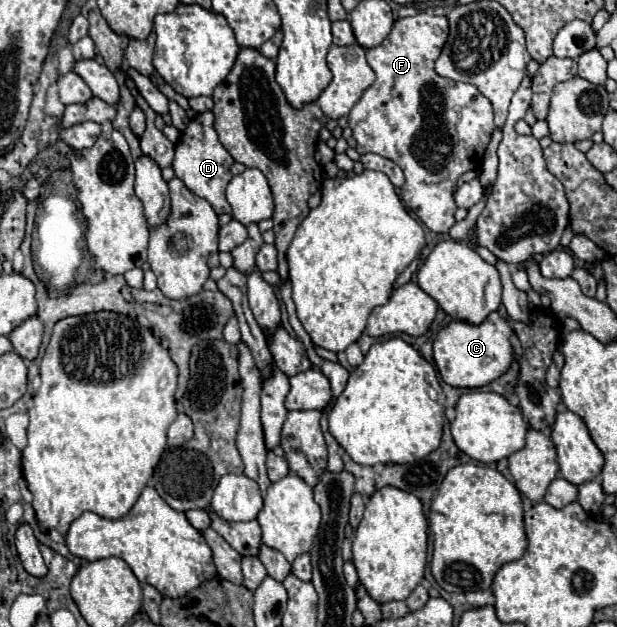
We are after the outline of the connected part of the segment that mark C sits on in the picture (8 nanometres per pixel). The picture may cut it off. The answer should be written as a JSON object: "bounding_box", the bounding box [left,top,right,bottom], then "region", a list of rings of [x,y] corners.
{"bounding_box":[434,310,514,388],"region":[[[496,310],[482,324],[470,324],[464,320],[452,320],[444,326],[434,342],[434,360],[442,380],[456,388],[480,388],[500,378],[514,362],[510,336],[514,334],[510,320]]]}

